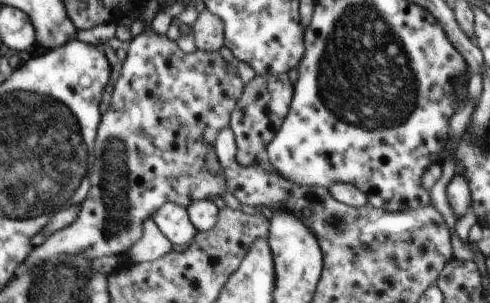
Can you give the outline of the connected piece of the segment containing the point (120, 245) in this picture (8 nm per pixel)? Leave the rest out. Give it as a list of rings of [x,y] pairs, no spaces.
[[[149,29],[145,30],[139,35],[133,37],[133,39],[130,41],[129,48],[127,49],[127,55],[124,60],[123,66],[122,66],[122,71],[121,74],[116,82],[116,85],[114,86],[114,90],[111,94],[111,100],[110,100],[110,105],[106,112],[103,114],[103,120],[100,123],[99,126],[99,136],[96,136],[96,146],[95,146],[95,152],[96,156],[93,158],[93,168],[92,168],[92,176],[89,176],[90,182],[91,182],[91,187],[89,192],[87,193],[85,199],[81,202],[81,209],[80,212],[78,213],[78,216],[76,217],[76,220],[74,223],[69,225],[68,227],[64,227],[60,230],[57,230],[54,232],[54,234],[51,234],[46,241],[41,244],[40,246],[36,246],[34,250],[32,250],[32,254],[28,256],[28,260],[24,262],[23,266],[20,267],[19,271],[25,270],[32,270],[32,268],[36,268],[36,266],[40,266],[40,264],[45,264],[51,262],[53,259],[56,261],[63,260],[64,257],[66,256],[82,256],[82,258],[88,258],[88,259],[94,259],[94,258],[102,258],[103,256],[118,256],[121,257],[123,255],[127,255],[128,250],[132,248],[132,246],[137,245],[138,242],[140,242],[140,238],[142,238],[142,224],[144,224],[144,220],[152,220],[152,216],[158,212],[158,208],[160,206],[164,206],[167,202],[171,202],[180,206],[183,206],[184,208],[188,208],[190,204],[192,204],[194,201],[199,201],[199,200],[208,200],[212,197],[223,197],[226,192],[230,192],[230,188],[228,188],[228,180],[226,177],[226,174],[224,174],[224,168],[220,166],[220,169],[217,174],[211,174],[208,170],[208,167],[205,163],[205,156],[208,156],[208,151],[210,148],[214,148],[214,142],[216,142],[216,138],[218,138],[218,132],[222,132],[222,128],[228,128],[230,127],[231,123],[231,116],[232,116],[232,111],[235,110],[235,108],[238,106],[238,102],[240,100],[240,96],[242,96],[242,88],[244,88],[244,84],[242,84],[242,80],[240,80],[240,76],[236,76],[234,72],[228,72],[226,70],[226,62],[218,52],[204,52],[202,50],[194,50],[192,54],[186,54],[177,44],[177,41],[170,40],[166,36],[166,34],[156,34],[154,30]]]

